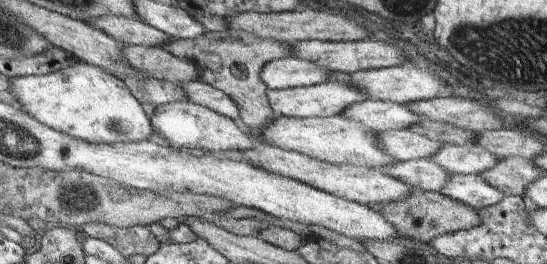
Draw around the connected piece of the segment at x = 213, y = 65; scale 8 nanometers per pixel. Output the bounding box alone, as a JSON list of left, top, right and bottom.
[161,27,294,145]

